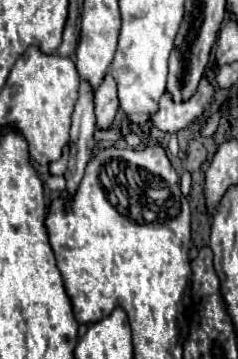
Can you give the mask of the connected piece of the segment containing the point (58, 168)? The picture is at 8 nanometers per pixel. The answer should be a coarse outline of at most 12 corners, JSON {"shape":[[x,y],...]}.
{"shape":[[69,142],[61,158],[51,164],[51,174],[65,174],[69,160]]}

